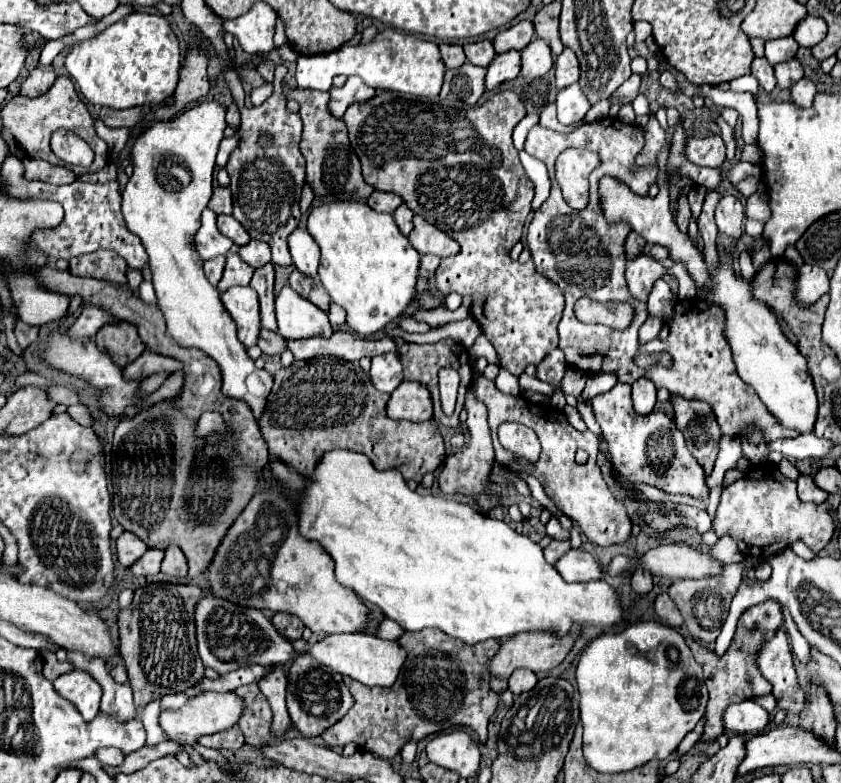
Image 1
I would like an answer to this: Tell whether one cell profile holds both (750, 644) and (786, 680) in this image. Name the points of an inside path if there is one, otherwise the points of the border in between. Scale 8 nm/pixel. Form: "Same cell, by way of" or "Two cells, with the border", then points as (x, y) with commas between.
Two cells, with the border (772, 694), (772, 685), (763, 677), (758, 666), (758, 658), (765, 641), (772, 639), (778, 633), (778, 630), (783, 627)

